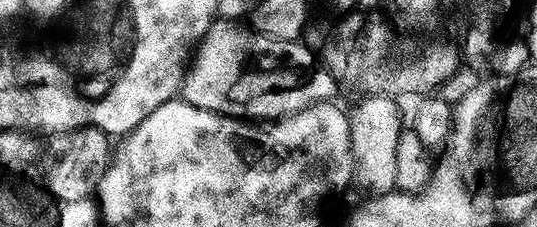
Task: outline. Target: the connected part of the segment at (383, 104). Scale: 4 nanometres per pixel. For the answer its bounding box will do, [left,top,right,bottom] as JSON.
[350,96,405,196]

